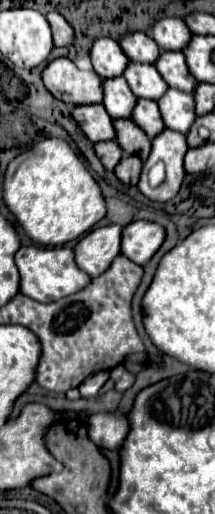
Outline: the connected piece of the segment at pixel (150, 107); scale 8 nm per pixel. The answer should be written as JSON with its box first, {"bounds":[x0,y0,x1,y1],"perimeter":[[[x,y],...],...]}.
{"bounds":[133,100,165,138],"perimeter":[[[139,100],[137,108],[133,110],[133,120],[137,122],[137,126],[145,130],[149,138],[155,138],[165,130],[159,106],[153,100]]]}

